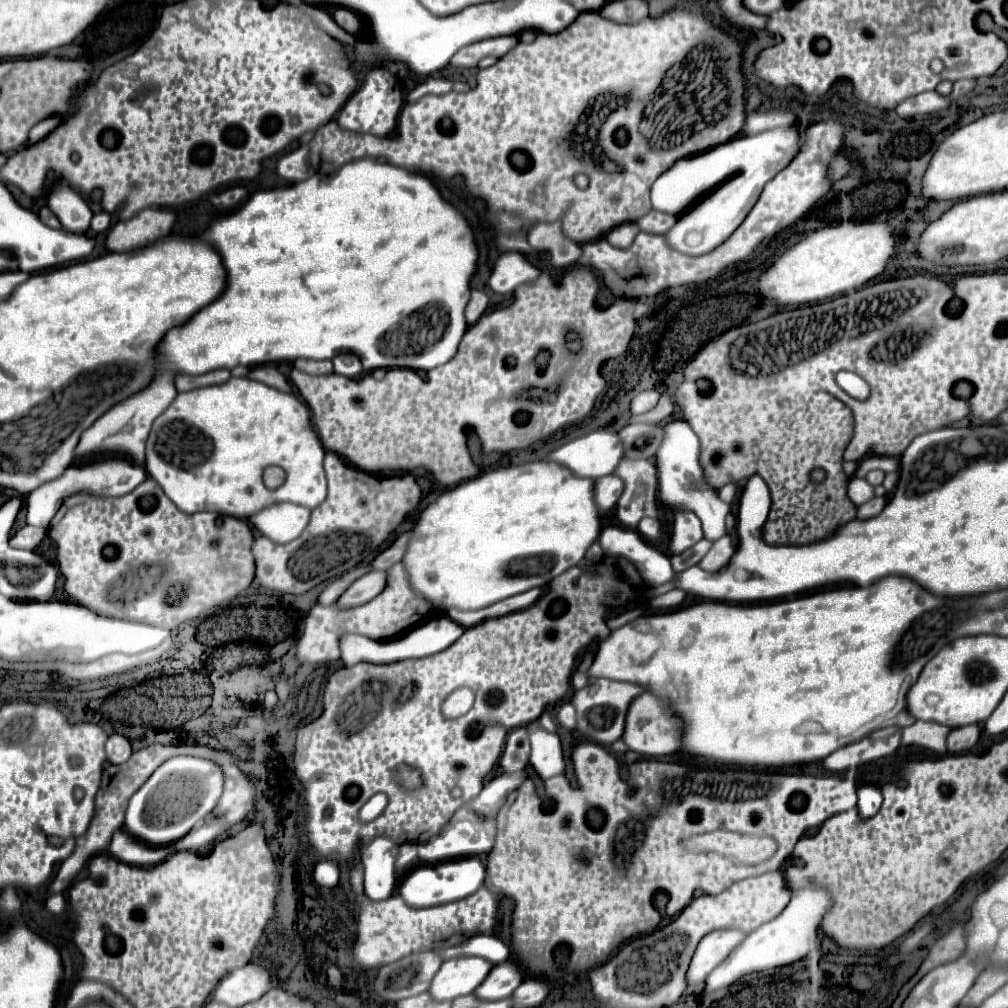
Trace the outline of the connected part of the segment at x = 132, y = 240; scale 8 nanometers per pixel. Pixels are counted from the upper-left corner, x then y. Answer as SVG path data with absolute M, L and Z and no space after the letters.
M144 209L132 219L116 223L108 233L106 247L110 251L134 251L154 245L170 233L176 219L178 215L168 209Z

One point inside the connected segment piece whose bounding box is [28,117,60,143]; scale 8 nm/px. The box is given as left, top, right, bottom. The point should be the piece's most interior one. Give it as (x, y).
(41, 129)

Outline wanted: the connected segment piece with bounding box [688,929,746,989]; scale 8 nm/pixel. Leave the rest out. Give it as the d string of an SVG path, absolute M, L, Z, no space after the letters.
M722 929L704 935L688 967L688 989L700 987L708 977L708 973L730 955L730 951L744 939L744 935L746 933L738 929Z

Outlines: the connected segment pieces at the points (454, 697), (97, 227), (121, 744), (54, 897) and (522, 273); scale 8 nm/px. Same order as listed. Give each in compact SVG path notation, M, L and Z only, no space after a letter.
M460 687L460 689L452 691L444 699L444 703L442 703L442 715L448 717L448 719L456 719L456 717L468 713L470 707L472 707L472 703L474 703L474 693L468 687L464 687L464 689Z
M106 211L95 213L91 220L90 229L95 233L102 233L109 229L110 219L112 219L112 215L110 215L110 213L106 213Z
M112 733L106 739L104 747L106 747L106 757L108 757L110 763L124 763L130 757L130 753L132 753L130 741L124 735L120 735L120 733Z
M50 893L46 899L46 909L54 915L62 915L66 911L66 901L62 893Z
M506 251L496 259L488 283L496 293L512 293L518 285L534 283L538 277L540 269L534 267L524 253Z

